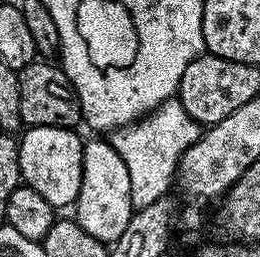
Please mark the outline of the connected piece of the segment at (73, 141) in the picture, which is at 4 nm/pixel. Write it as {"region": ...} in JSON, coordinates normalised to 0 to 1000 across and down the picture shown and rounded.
{"region":[[[108,490],[69,541],[85,704],[127,732],[127,747],[173,763],[173,778],[188,778],[188,794],[215,809],[285,805],[312,747],[323,541],[300,537],[288,518],[285,502]]]}

